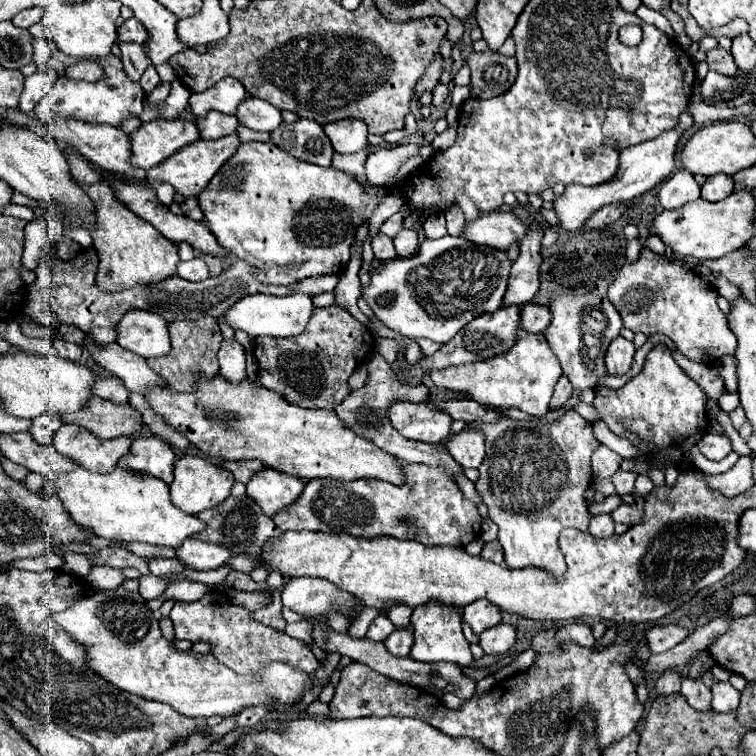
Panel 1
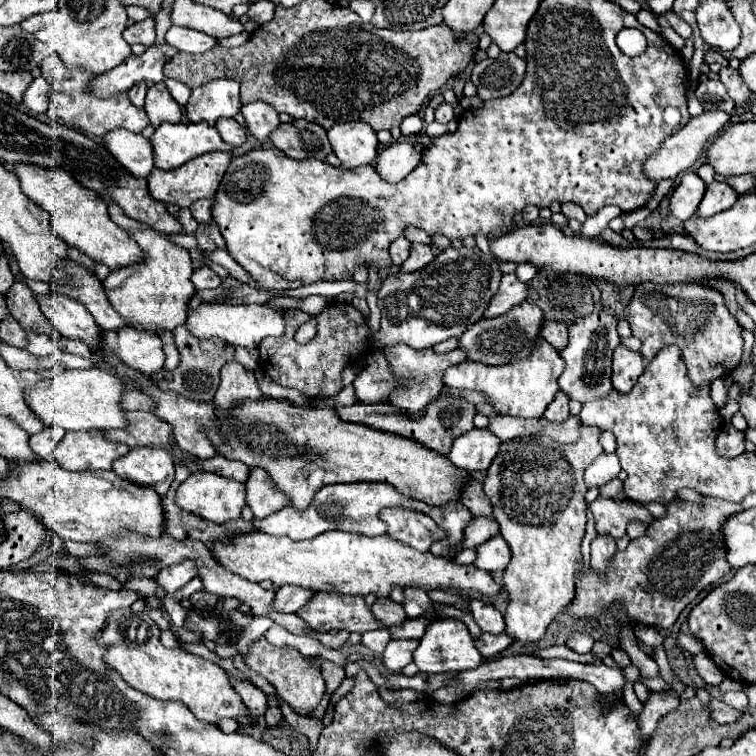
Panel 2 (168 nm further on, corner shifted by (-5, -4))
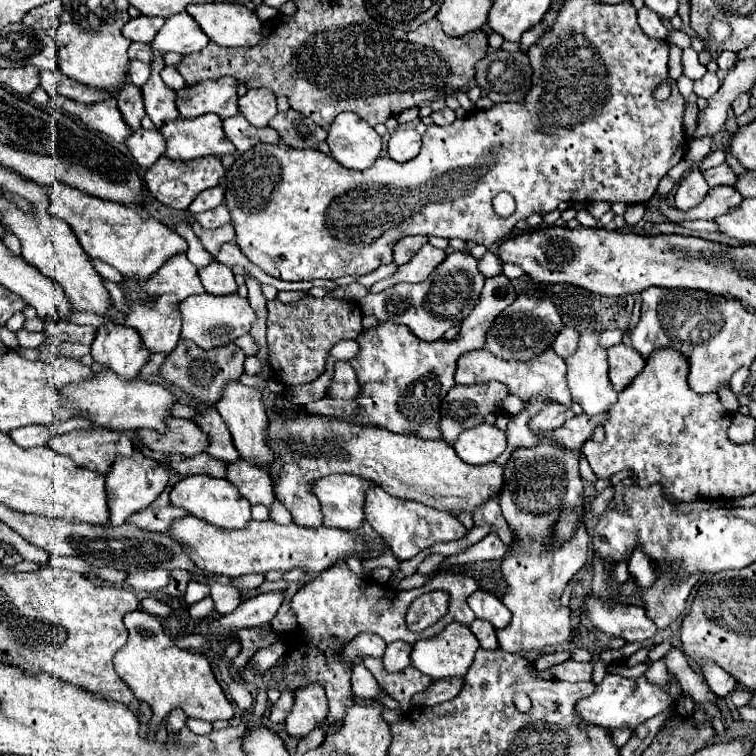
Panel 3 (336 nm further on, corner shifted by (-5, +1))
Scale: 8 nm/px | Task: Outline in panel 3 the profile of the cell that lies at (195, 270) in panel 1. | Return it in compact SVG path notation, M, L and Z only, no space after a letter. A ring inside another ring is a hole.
M211 262L209 266L199 270L199 278L205 286L205 292L209 292L213 296L227 296L227 294L237 292L235 276L233 276L231 268L225 266L225 264Z

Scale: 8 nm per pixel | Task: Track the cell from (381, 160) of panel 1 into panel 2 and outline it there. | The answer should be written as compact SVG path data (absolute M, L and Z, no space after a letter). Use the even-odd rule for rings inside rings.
M393 141L379 153L375 169L387 183L399 183L419 165L419 161L421 153L417 153L409 141Z

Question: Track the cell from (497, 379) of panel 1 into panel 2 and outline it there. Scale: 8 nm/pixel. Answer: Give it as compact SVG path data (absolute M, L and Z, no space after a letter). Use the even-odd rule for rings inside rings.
M543 337L537 339L537 345L533 347L533 353L525 361L507 363L489 367L483 363L463 361L461 365L453 365L445 371L445 385L447 387L459 387L459 389L471 389L481 391L487 401L495 407L501 415L515 415L515 417L543 417L547 405L553 401L553 397L559 391L557 379L563 373L565 361L561 361L561 355L553 345L549 345Z

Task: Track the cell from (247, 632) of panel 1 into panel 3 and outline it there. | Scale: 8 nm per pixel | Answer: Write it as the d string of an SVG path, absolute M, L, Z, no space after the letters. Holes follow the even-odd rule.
M307 686L295 692L295 704L285 720L285 730L289 736L305 738L309 736L321 720L327 716L325 690L321 686Z

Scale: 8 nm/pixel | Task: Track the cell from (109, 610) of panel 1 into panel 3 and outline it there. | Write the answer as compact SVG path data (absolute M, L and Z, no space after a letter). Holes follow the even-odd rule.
M143 610L129 612L125 616L125 628L129 630L129 640L125 648L115 654L113 664L117 674L127 682L137 698L153 708L153 716L148 724L150 734L157 732L173 708L181 708L187 718L199 718L205 722L233 718L233 706L217 684L207 656L177 648L173 638L165 634L161 622Z

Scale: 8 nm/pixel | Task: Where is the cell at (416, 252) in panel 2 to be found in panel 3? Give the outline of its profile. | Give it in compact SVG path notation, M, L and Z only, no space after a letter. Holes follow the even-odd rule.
M425 244L409 264L405 266L399 266L399 272L387 280L381 280L377 284L371 286L371 292L381 292L393 284L399 284L399 282L421 282L421 280L427 280L429 274L445 260L445 252L439 250L439 248L433 248L431 244Z

